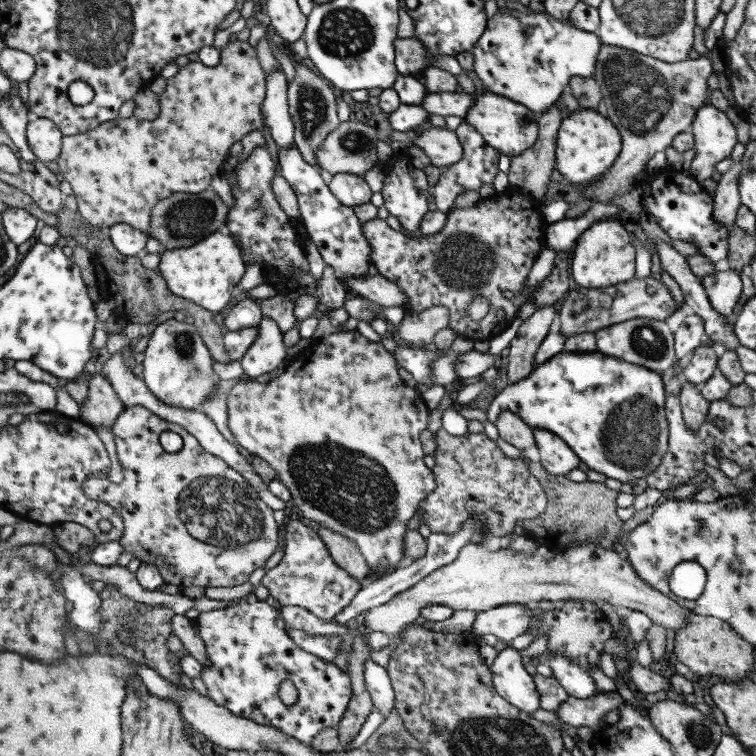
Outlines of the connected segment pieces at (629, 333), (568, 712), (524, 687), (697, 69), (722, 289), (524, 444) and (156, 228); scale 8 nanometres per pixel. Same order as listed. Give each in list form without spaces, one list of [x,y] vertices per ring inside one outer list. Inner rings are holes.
[[[631,318],[596,330],[595,351],[660,374],[674,362],[674,338],[665,321],[649,318]]]
[[[616,690],[597,693],[591,698],[585,698],[585,700],[567,696],[559,704],[560,708],[553,711],[553,714],[556,714],[558,720],[563,723],[573,727],[587,726],[594,733],[597,733],[601,726],[605,725],[603,716],[607,712],[617,709],[622,704],[622,701]]]
[[[504,645],[489,666],[489,671],[495,692],[515,709],[529,715],[539,709],[539,693],[517,650]]]
[[[601,44],[599,52],[597,52],[595,74],[592,79],[599,82],[602,95],[600,109],[605,118],[617,128],[621,140],[621,150],[610,168],[602,176],[599,176],[600,178],[596,177],[583,188],[582,197],[589,198],[593,203],[609,204],[609,200],[613,196],[627,194],[627,190],[635,185],[634,176],[646,168],[646,163],[653,158],[653,155],[670,146],[677,134],[690,129],[694,116],[708,102],[710,90],[707,87],[707,77],[711,72],[714,71],[705,54],[699,55],[695,59],[687,58],[681,62],[668,63],[651,56],[625,50],[625,48]]]
[[[733,270],[715,271],[709,276],[699,277],[711,307],[723,316],[730,316],[736,308],[737,299],[743,297],[741,280]]]
[[[503,411],[497,415],[497,419],[492,423],[495,425],[498,436],[520,451],[529,448],[529,446],[535,446],[533,429],[515,413]]]
[[[211,188],[197,194],[173,193],[167,198],[155,202],[149,210],[149,239],[157,240],[164,250],[192,246],[210,233],[225,226],[227,207]]]

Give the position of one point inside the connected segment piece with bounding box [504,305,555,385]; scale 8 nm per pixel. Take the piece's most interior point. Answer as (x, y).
(519, 364)

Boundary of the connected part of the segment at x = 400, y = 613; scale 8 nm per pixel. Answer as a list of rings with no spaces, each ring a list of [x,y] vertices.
[[[467,543],[462,546],[453,562],[437,568],[411,586],[407,591],[399,592],[392,596],[392,600],[385,602],[382,606],[371,608],[366,612],[363,627],[366,631],[384,632],[391,635],[400,632],[405,626],[413,624],[413,620],[418,617],[419,610],[431,604],[441,604],[455,610],[470,610],[475,613],[484,612],[504,605],[527,606],[536,604],[538,601],[565,601],[565,600],[589,600],[597,604],[607,602],[613,607],[623,607],[645,614],[649,621],[657,626],[669,628],[669,630],[679,630],[688,621],[690,611],[680,606],[680,601],[660,594],[644,584],[635,575],[633,568],[627,558],[619,558],[617,552],[606,549],[595,543],[582,544],[579,546],[565,547],[565,549],[554,553],[549,559],[544,561],[539,556],[528,554],[513,549],[500,548],[498,550],[487,550],[480,544]]]

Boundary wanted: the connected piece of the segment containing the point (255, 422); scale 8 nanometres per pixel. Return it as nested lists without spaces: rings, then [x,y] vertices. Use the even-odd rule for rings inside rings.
[[[353,329],[352,331],[344,330],[342,332],[332,333],[330,335],[317,338],[312,337],[309,339],[308,346],[301,349],[301,351],[294,355],[294,358],[287,363],[284,372],[278,378],[274,378],[271,381],[269,380],[269,382],[265,384],[262,380],[249,380],[245,378],[236,380],[236,384],[233,385],[230,392],[226,394],[226,405],[227,427],[229,427],[229,431],[231,431],[231,435],[233,435],[233,440],[237,447],[247,456],[255,455],[262,458],[269,466],[271,466],[271,468],[273,468],[276,472],[277,478],[281,481],[281,484],[289,490],[291,502],[297,506],[297,510],[302,512],[301,516],[309,518],[309,520],[313,520],[313,522],[317,522],[319,526],[323,526],[325,528],[329,528],[329,530],[333,530],[333,532],[337,532],[337,534],[341,534],[341,536],[345,536],[345,538],[349,538],[349,540],[353,540],[353,544],[357,546],[361,556],[364,558],[371,571],[374,571],[377,568],[395,569],[397,566],[402,566],[403,563],[405,563],[403,559],[403,534],[405,534],[405,531],[407,530],[407,520],[409,520],[409,518],[413,518],[415,510],[419,509],[419,506],[422,501],[425,500],[425,497],[429,494],[429,492],[431,492],[431,490],[433,490],[433,488],[435,488],[435,479],[433,479],[431,469],[423,463],[423,456],[425,456],[425,454],[421,451],[421,444],[419,443],[419,432],[427,428],[427,409],[425,407],[425,403],[423,403],[423,399],[421,399],[418,391],[415,391],[413,387],[406,386],[403,380],[401,380],[398,376],[394,356],[383,348],[381,342],[377,343],[367,340],[359,334],[356,329]]]

